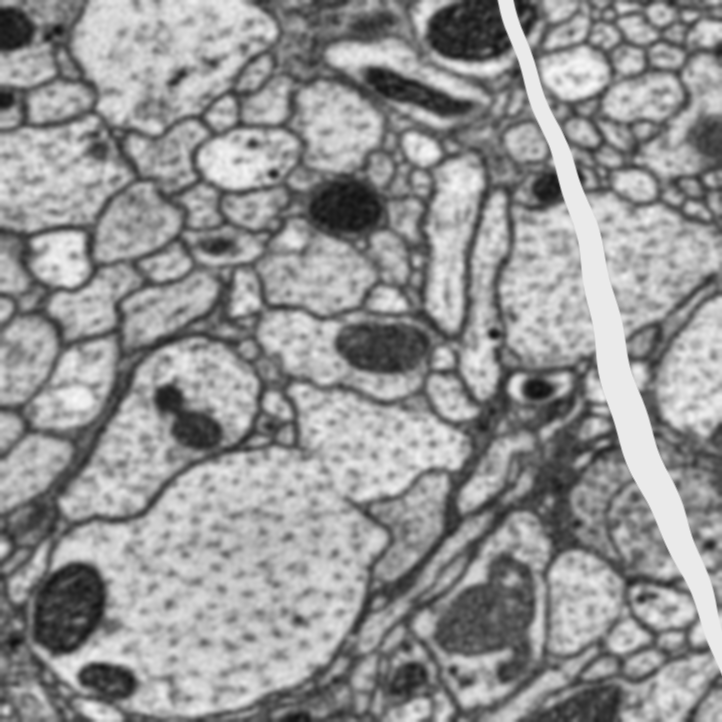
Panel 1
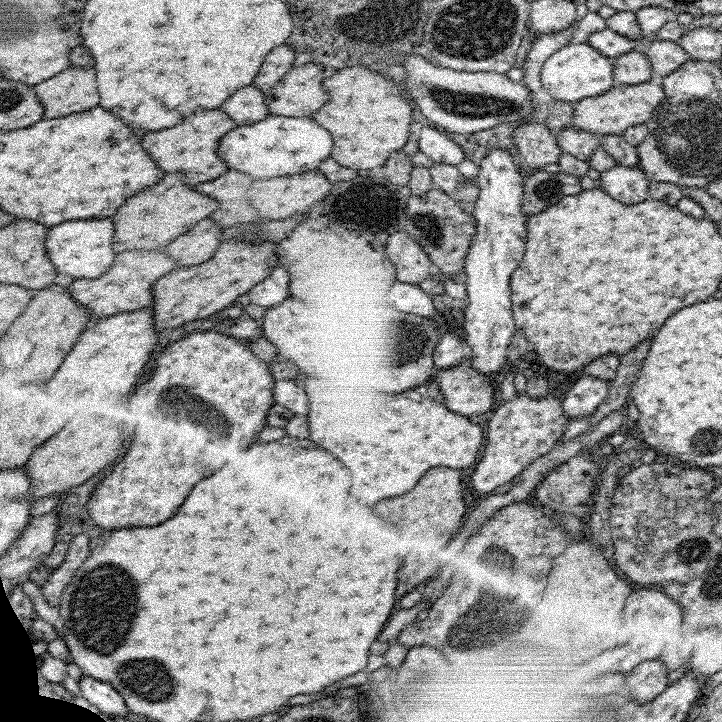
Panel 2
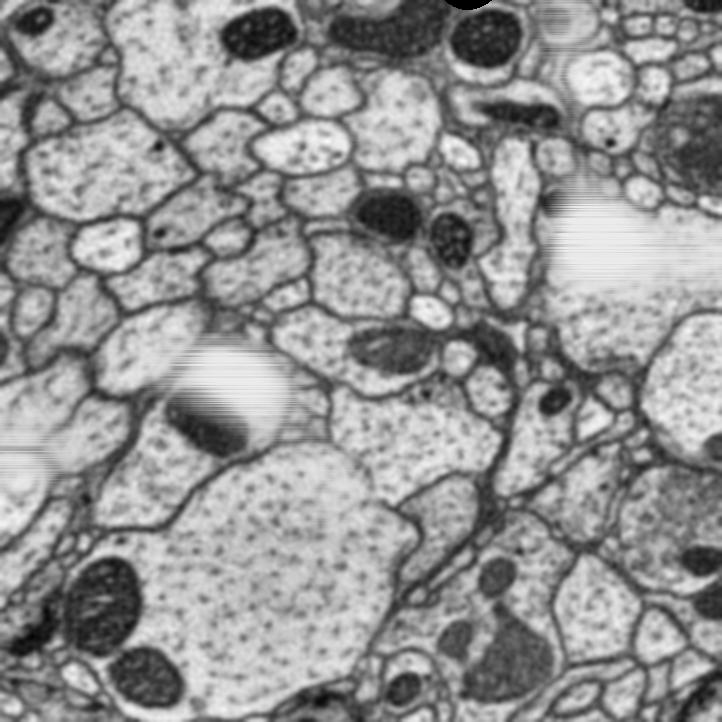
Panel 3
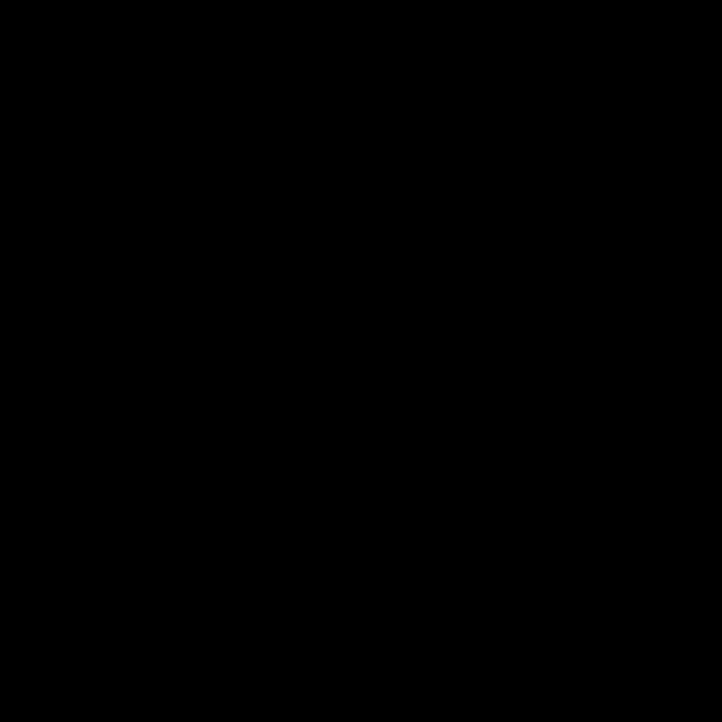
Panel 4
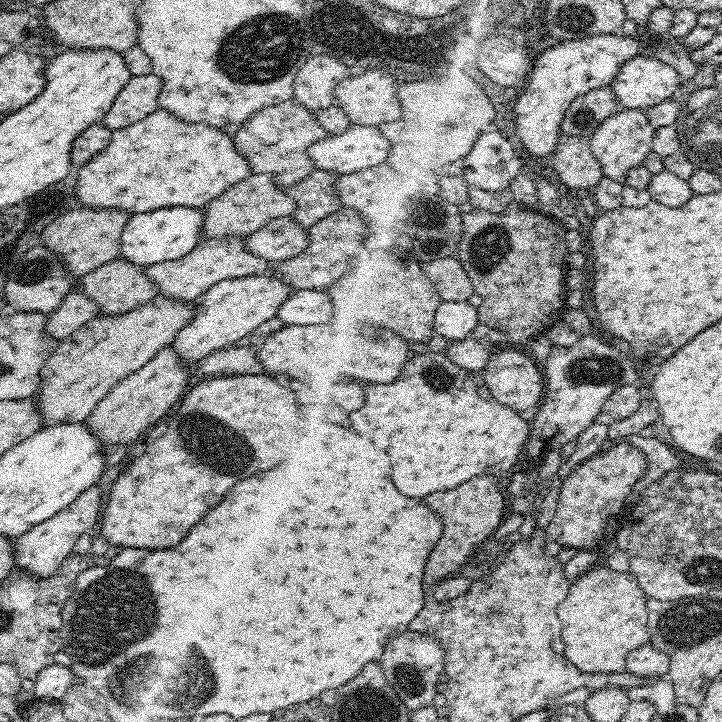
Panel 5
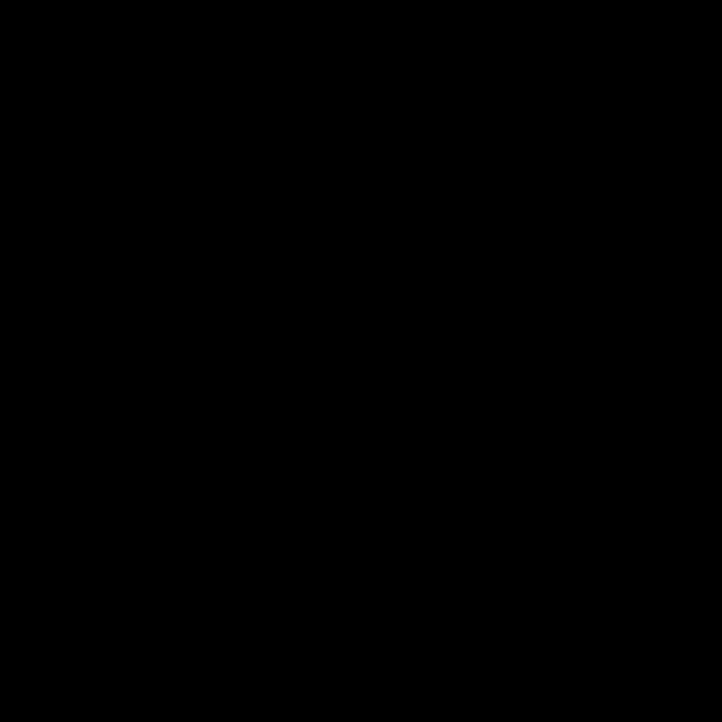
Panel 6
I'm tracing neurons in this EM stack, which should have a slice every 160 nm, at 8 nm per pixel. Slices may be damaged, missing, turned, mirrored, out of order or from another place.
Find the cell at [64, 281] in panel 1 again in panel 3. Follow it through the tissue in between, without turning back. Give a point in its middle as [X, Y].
[111, 247]

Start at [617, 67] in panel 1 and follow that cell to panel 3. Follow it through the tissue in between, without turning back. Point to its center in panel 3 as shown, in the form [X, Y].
[656, 81]

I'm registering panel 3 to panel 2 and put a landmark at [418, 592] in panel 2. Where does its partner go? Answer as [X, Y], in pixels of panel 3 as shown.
[409, 589]

